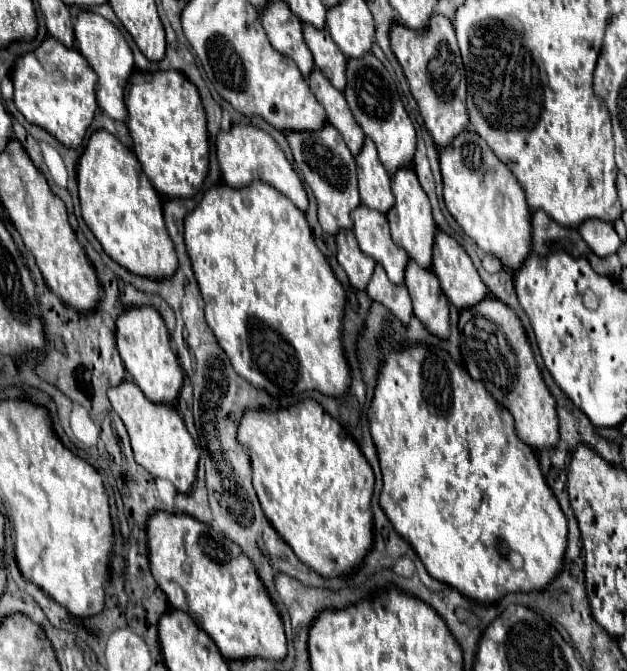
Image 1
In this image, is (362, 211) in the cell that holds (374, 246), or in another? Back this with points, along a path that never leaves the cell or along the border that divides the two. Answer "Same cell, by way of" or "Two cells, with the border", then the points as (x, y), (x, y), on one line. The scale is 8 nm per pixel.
Same cell, by way of (381, 242)

